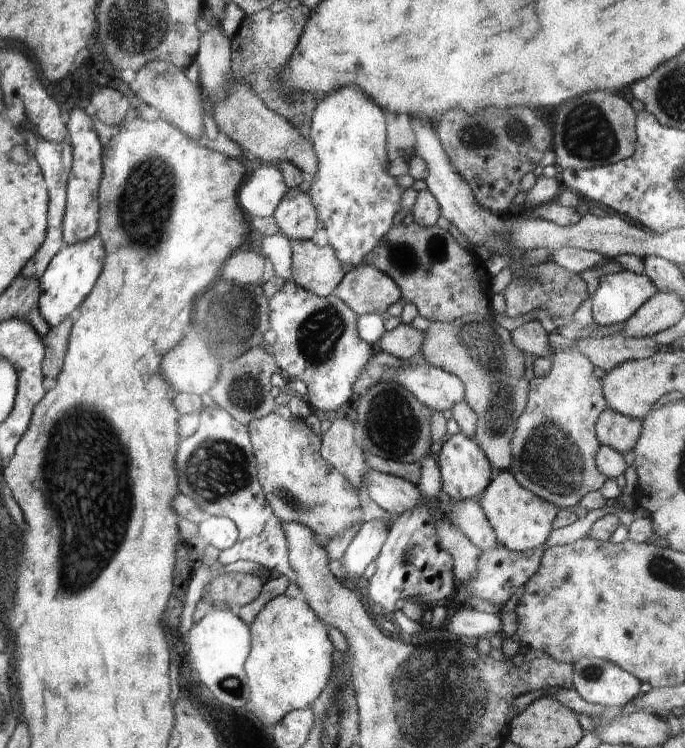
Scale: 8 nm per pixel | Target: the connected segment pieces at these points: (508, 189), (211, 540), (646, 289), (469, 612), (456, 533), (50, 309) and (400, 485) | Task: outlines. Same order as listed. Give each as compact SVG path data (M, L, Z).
M490 108L476 116L468 116L460 110L450 110L439 120L436 135L440 138L441 147L458 170L460 177L473 191L479 205L491 213L505 216L510 204L513 204L512 200L517 193L521 192L522 177L537 167L544 152L552 146L553 132L549 126L536 115L536 112L528 108L506 108L506 110Z
M209 516L208 520L198 524L198 534L218 551L232 548L238 540L236 524L226 517Z
M620 270L601 278L592 300L592 318L598 327L628 321L654 294L654 284L645 274Z
M464 607L456 613L451 612L444 622L444 629L458 636L465 636L473 641L481 638L490 638L492 634L501 632L499 614L477 612L470 607Z
M445 517L435 520L434 530L438 544L452 556L453 574L460 587L476 574L481 551Z
M98 234L90 240L67 245L55 258L48 262L47 270L39 279L42 284L42 296L39 298L39 310L50 326L59 326L68 318L68 314L91 295L92 288L102 272L105 249Z
M376 470L367 471L364 478L370 499L389 512L392 517L414 510L416 506L422 504L422 494L416 485L404 478L382 474Z

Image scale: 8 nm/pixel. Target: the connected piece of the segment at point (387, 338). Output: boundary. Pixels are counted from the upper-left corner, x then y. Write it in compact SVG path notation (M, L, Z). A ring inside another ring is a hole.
M401 323L393 330L382 334L379 345L383 352L408 362L409 358L420 352L422 342L424 342L424 331Z

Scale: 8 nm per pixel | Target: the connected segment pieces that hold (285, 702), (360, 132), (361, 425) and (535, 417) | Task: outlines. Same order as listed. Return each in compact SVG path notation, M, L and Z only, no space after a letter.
M285 595L272 598L248 628L252 632L252 652L244 670L256 716L274 726L292 710L311 709L332 675L335 648L328 638L328 628L303 599Z
M348 86L332 96L320 95L316 102L316 108L314 108L314 113L311 119L311 130L310 139L311 144L314 148L317 160L318 160L318 170L316 176L311 178L312 190L311 190L311 200L314 202L314 207L316 208L319 220L324 222L324 227L328 233L328 239L330 241L329 246L332 246L336 258L340 260L340 263L346 268L352 268L354 266L359 266L365 264L366 255L369 252L373 252L378 246L378 242L384 238L384 234L388 233L388 230L394 225L394 216L402 209L401 198L402 193L405 191L396 182L396 177L390 176L386 168L388 168L388 156L387 156L387 123L386 123L386 113L382 111L382 108L378 108L374 102L370 102L368 96L364 96L360 90L356 90L354 86Z
M391 372L382 378L381 382L374 384L364 396L360 396L360 404L356 408L356 422L355 425L357 442L360 444L362 451L368 450L370 454L378 456L387 460L404 463L420 463L422 458L431 450L431 430L430 430L430 416L432 410L428 409L404 389L394 382L396 372Z
M566 348L556 350L551 360L550 374L529 382L527 404L510 440L512 462L508 472L536 497L558 509L574 509L588 492L600 491L606 482L595 462L601 446L595 425L607 404L600 379L594 377L594 367L584 354Z

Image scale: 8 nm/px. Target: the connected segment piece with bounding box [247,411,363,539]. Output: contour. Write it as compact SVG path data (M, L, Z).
M274 411L263 418L252 420L247 428L250 430L252 454L256 460L257 480L268 506L280 522L304 524L320 539L332 539L346 530L352 530L356 524L363 524L358 488L346 482L346 478L324 460L321 456L321 438L314 434L304 420L294 417L284 420Z

